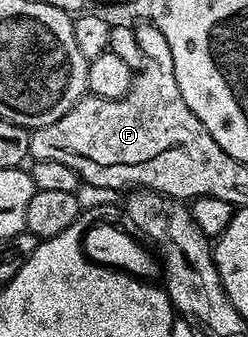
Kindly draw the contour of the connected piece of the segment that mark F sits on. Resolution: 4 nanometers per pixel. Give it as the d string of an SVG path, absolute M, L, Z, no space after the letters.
M144 21L136 27L136 39L144 49L154 49L154 58L160 58L160 65L150 62L139 74L131 78L131 85L123 97L110 100L104 97L84 95L81 100L71 108L66 115L62 116L56 123L48 127L38 128L31 132L30 157L36 161L56 160L58 151L73 151L82 157L93 161L99 161L103 165L114 163L135 163L140 159L146 159L174 141L187 142L190 139L203 140L209 136L206 128L202 126L195 113L185 103L184 97L180 94L179 84L176 83L174 64L172 63L171 48L168 47L164 35L160 34L151 22Z

